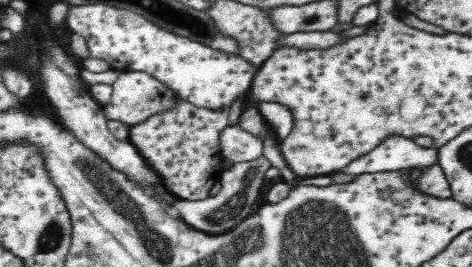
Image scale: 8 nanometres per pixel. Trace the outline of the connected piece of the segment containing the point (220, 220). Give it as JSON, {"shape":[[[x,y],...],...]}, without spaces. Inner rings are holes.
{"shape":[[[264,155],[255,161],[233,163],[231,168],[222,173],[219,193],[199,201],[186,200],[171,193],[169,195],[171,201],[169,201],[169,209],[167,210],[173,211],[177,217],[183,220],[183,223],[194,230],[211,235],[227,232],[227,229],[231,229],[253,213],[251,209],[255,209],[255,205],[257,205],[257,199],[261,195],[261,187],[265,185],[263,179],[269,166],[271,166],[271,162]]]}

